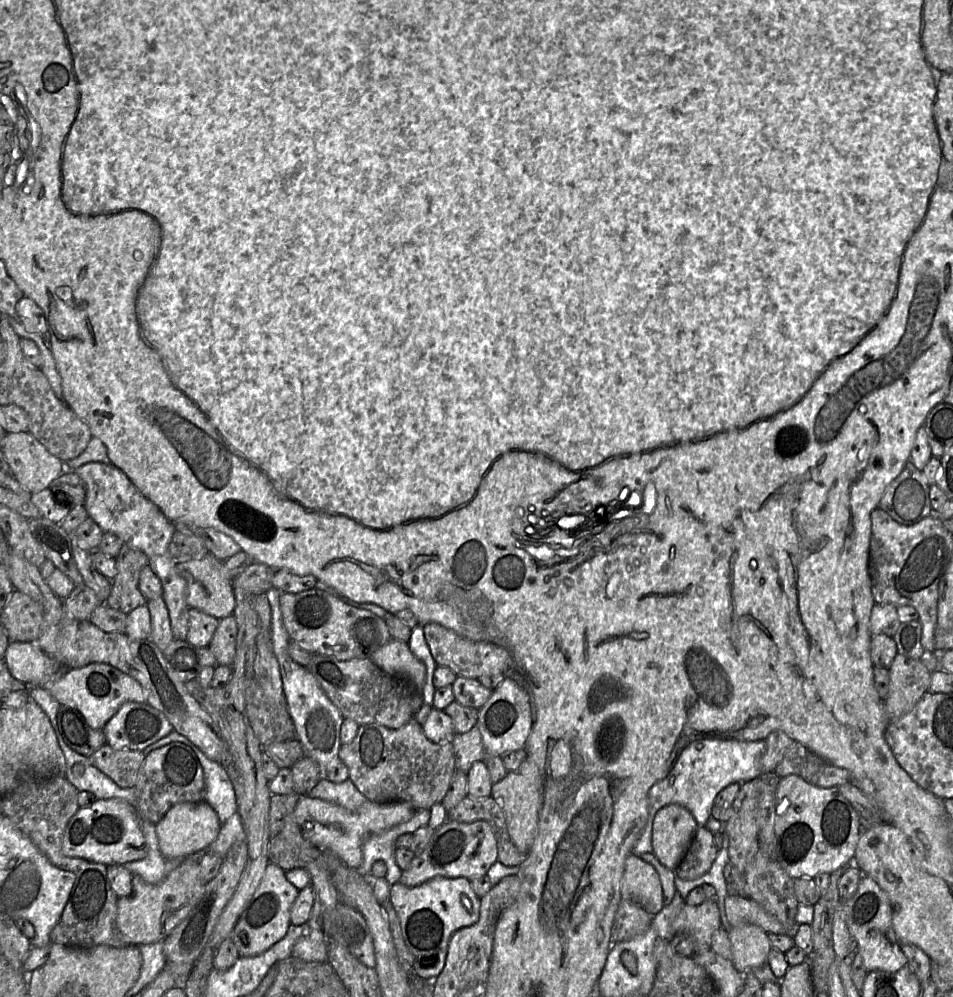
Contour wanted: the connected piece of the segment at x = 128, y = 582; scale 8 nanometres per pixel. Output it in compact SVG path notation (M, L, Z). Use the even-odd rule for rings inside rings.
M123 545L116 557L117 574L105 605L124 614L146 605L147 599L139 590L139 575L148 565L147 556L140 550Z

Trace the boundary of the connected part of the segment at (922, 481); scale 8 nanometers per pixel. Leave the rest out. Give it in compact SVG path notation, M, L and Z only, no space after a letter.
M908 461L902 472L886 487L879 501L879 508L884 510L896 522L910 526L933 514L929 496L930 485L924 474Z

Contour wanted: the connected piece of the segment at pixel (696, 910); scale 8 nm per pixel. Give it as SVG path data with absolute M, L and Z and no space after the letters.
M705 900L700 905L685 904L672 922L675 935L689 932L696 943L694 955L711 949L713 934L722 927L721 914L717 902Z

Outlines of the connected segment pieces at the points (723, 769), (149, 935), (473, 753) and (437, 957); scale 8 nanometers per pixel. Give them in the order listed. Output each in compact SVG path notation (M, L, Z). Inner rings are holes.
M705 738L690 742L680 752L676 762L665 777L657 781L648 792L649 815L643 832L637 840L632 854L640 857L652 853L652 832L656 813L663 807L679 804L686 807L699 826L705 826L711 815L716 795L732 783L743 783L759 777L763 772L761 757L765 751L765 740L744 741L733 738Z
M181 859L157 884L132 876L132 892L118 899L116 926L125 946L138 946L163 940L182 922L203 896L206 882L201 878L199 863Z
M477 726L465 733L454 733L451 743L456 771L467 773L475 761L484 761L486 757L482 737Z
M436 877L415 887L397 882L390 886L390 902L399 919L405 944L418 962L414 964L414 973L430 980L445 966L453 933L475 924L480 915L480 898L473 891L470 880L464 877Z

